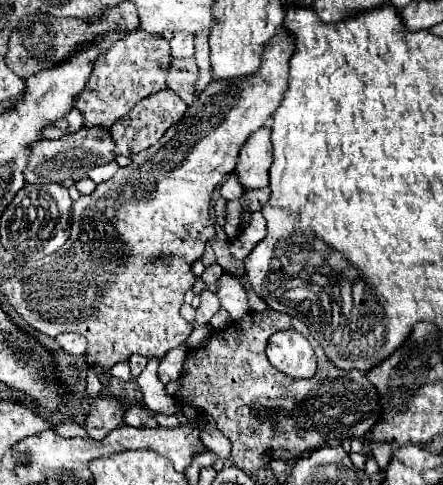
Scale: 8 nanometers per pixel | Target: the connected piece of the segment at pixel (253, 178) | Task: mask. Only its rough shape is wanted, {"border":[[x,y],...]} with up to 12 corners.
{"border":[[258,130],[240,152],[244,190],[268,186],[270,130]]}

